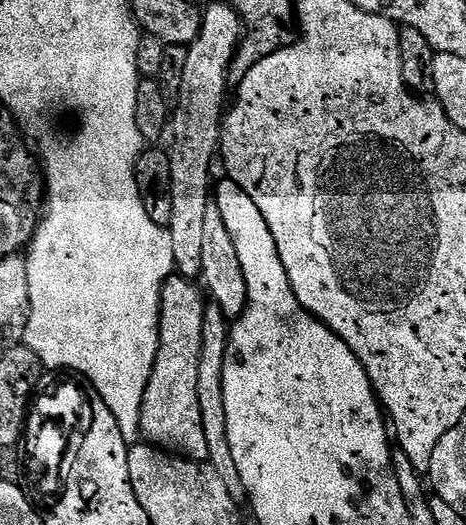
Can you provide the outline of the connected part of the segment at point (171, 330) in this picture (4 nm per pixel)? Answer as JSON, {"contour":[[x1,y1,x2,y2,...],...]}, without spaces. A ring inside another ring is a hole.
{"contour":[[172,273,163,282,159,298,159,348,141,401,139,429,142,438,176,457,210,460,201,425,201,405,197,402,197,369,201,365,201,328,205,326,204,292,198,282],[200,291,200,292,199,292]]}

